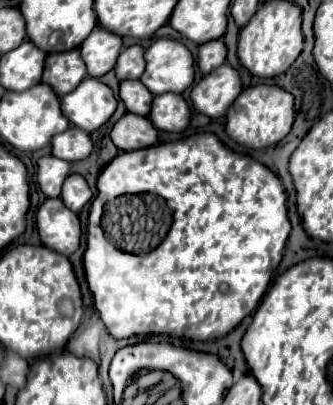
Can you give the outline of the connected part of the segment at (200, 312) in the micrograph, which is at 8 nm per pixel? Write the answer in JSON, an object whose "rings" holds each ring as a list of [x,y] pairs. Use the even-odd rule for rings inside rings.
{"rings":[[[201,133],[177,143],[119,153],[101,171],[97,191],[89,213],[83,263],[95,307],[115,339],[171,335],[185,341],[213,341],[229,335],[257,309],[283,259],[283,249],[291,231],[285,205],[287,195],[281,179],[271,169],[247,155],[227,149],[213,133]],[[221,283],[229,285],[227,293],[219,291]]]}

